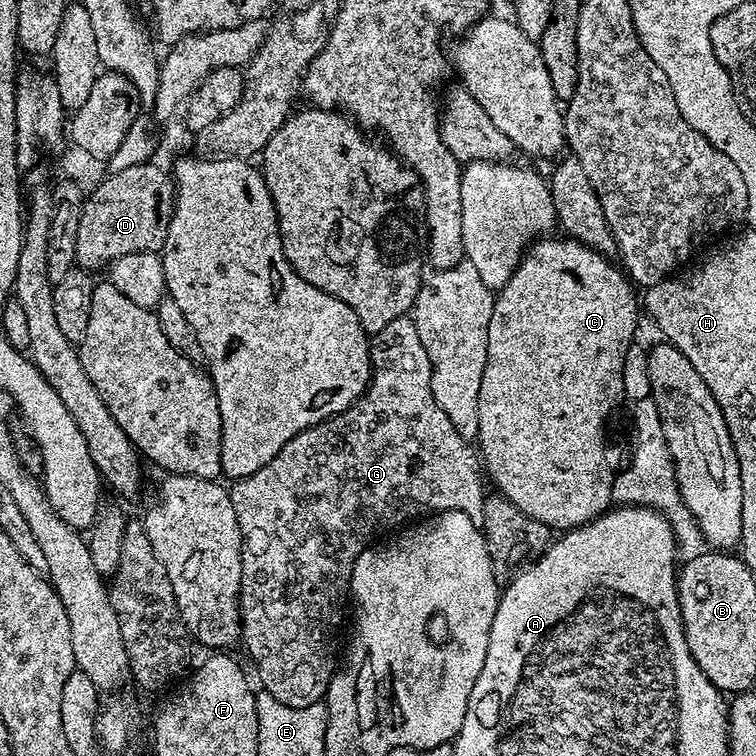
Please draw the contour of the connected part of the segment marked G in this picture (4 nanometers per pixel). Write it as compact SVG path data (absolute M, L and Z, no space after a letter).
M399 316L394 318L394 322L390 322L390 326L382 326L382 330L378 330L370 340L370 355L372 358L372 374L368 378L368 386L364 389L364 393L357 398L353 404L346 410L342 410L338 415L331 416L329 420L318 422L314 426L310 426L306 430L302 430L294 438L290 438L290 442L286 442L286 446L282 446L282 450L278 450L278 454L274 458L270 458L270 462L266 462L266 466L262 466L254 474L244 477L243 480L235 481L230 488L230 499L232 502L232 509L236 515L236 522L240 527L240 634L242 637L242 645L248 651L248 656L252 659L252 664L256 667L256 676L260 679L260 684L264 687L263 691L267 695L272 696L278 702L290 706L291 708L305 708L311 704L319 704L325 699L327 694L328 684L334 673L334 664L332 666L332 631L336 628L336 619L340 616L340 592L342 593L348 587L348 576L352 573L354 562L358 558L358 554L362 554L362 550L369 547L377 539L376 536L380 532L380 528L384 534L391 533L393 530L399 529L401 526L407 525L409 522L415 521L417 518L427 517L429 514L437 512L463 512L471 509L471 504L479 505L482 500L480 496L480 476L482 480L482 472L478 467L477 457L467 448L465 437L459 436L455 430L445 420L444 415L437 408L435 402L432 400L432 387L430 386L430 372L428 367L428 359L424 353L424 348L418 342L416 334L416 326L412 323L408 316Z

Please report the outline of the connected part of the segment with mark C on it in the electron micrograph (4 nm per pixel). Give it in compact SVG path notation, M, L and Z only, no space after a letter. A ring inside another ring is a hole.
M544 238L536 243L533 243L528 251L525 253L523 259L520 260L519 266L512 272L511 278L507 280L503 288L499 289L499 292L495 295L492 303L492 310L490 316L490 322L487 324L487 352L486 362L483 364L482 380L479 382L480 389L478 390L478 402L476 403L476 435L474 437L475 443L480 443L480 452L478 448L478 460L482 465L483 471L497 484L500 488L505 488L507 499L512 502L524 515L532 520L536 520L538 523L546 525L551 530L575 530L583 527L584 524L590 523L595 520L597 516L603 516L605 512L609 511L610 501L612 500L612 489L609 481L604 481L604 460L606 460L606 454L601 449L600 441L600 420L604 417L604 413L611 410L611 406L614 401L620 400L622 396L621 381L622 381L622 369L624 354L628 343L631 343L631 338L636 328L636 308L638 312L638 300L636 300L632 294L633 287L631 283L623 276L623 273L617 268L617 270L605 260L607 260L600 252L585 246L584 244L575 241L571 238L561 238L562 240L548 240L552 238Z

